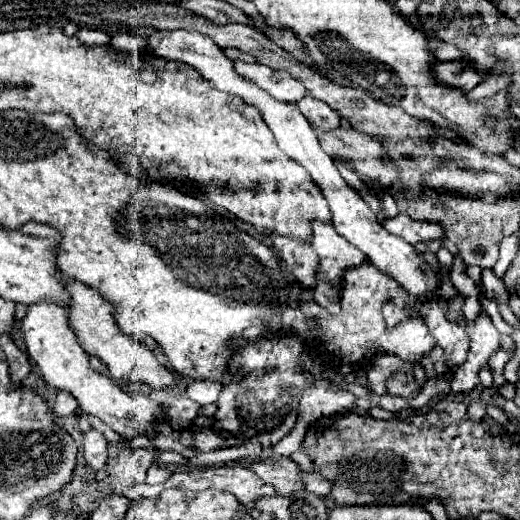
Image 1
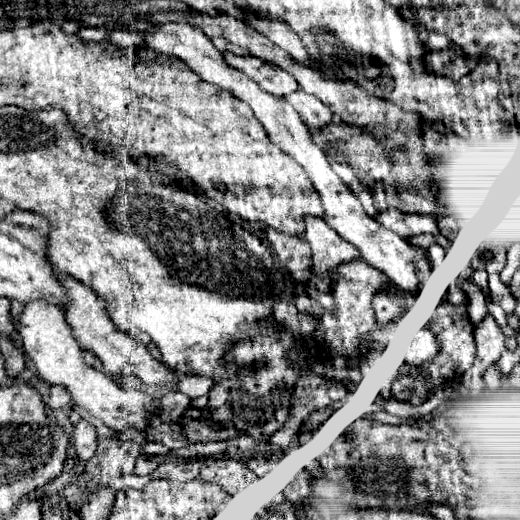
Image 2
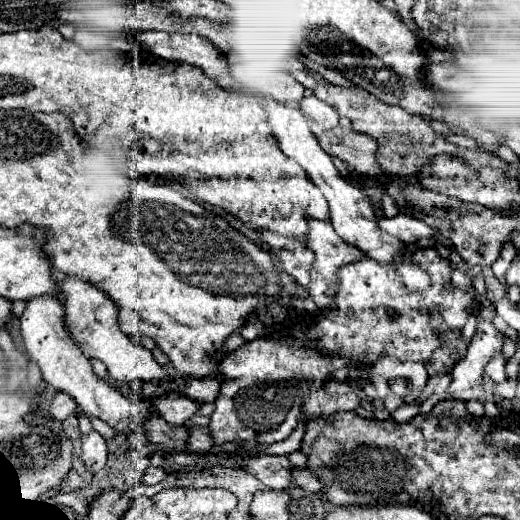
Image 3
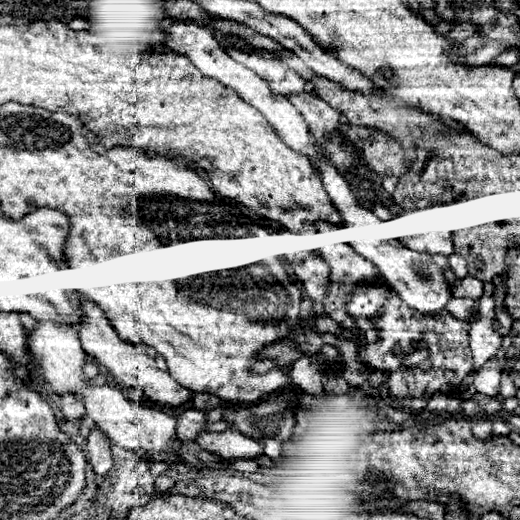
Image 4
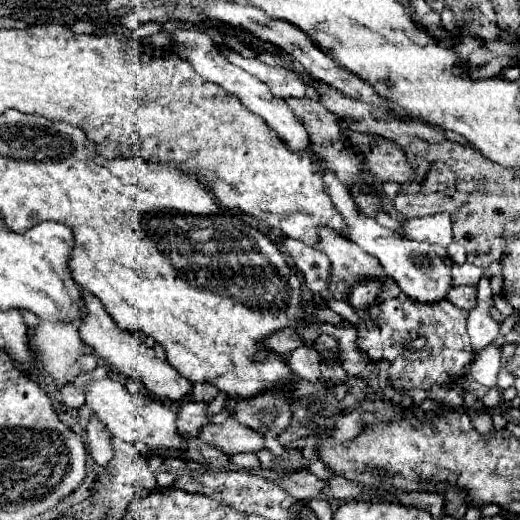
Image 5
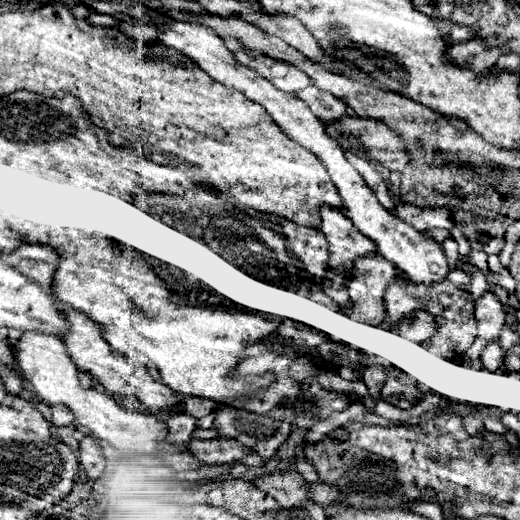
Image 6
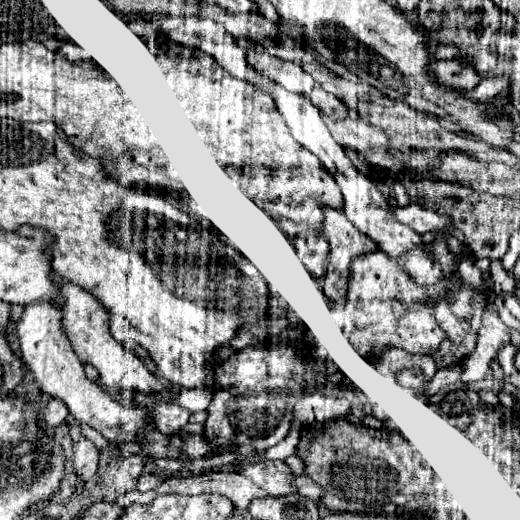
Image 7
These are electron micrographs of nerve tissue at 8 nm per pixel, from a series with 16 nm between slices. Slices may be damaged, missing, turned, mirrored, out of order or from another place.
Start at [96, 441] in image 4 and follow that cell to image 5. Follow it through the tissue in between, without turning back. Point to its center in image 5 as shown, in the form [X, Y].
[101, 448]

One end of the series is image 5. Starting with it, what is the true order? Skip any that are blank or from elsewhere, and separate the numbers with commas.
5, 4, 6, 2, 1, 7, 3

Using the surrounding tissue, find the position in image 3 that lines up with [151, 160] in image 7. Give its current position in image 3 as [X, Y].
[163, 149]

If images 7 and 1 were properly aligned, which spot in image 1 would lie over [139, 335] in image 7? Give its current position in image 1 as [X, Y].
[149, 326]

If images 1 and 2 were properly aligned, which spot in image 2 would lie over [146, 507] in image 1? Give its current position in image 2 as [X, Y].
[133, 497]

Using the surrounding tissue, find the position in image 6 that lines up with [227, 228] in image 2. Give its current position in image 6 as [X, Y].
[239, 221]

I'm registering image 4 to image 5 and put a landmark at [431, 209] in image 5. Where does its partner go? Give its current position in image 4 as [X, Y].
[430, 199]

